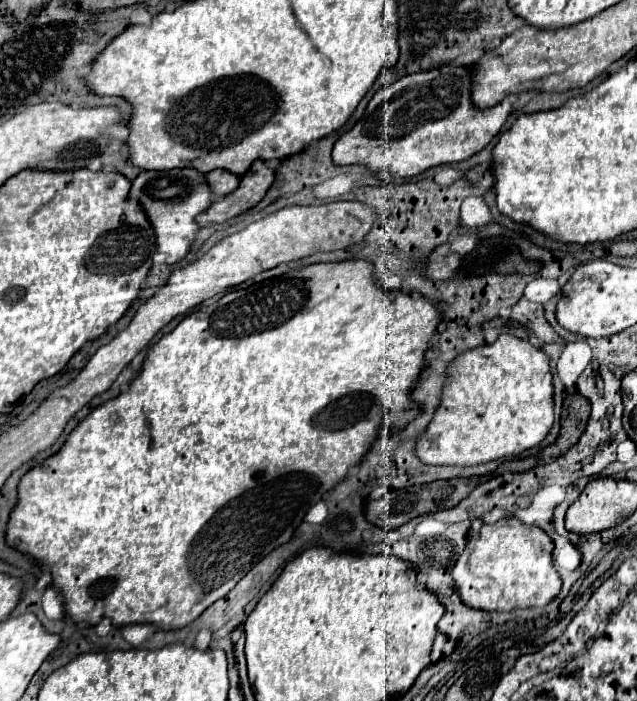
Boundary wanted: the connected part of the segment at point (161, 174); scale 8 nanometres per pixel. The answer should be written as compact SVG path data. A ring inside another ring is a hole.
M170 169L170 171L140 171L140 175L132 181L130 199L136 199L140 207L144 209L154 235L156 235L156 247L158 253L166 255L166 263L180 261L200 227L196 225L196 215L208 209L212 203L212 191L206 187L206 179L202 173L194 169Z

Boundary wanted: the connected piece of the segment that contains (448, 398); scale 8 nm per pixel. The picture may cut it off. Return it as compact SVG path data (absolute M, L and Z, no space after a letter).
M502 333L494 343L484 343L464 351L448 363L440 403L432 421L416 441L416 457L426 465L482 465L498 457L518 455L530 447L536 447L554 423L552 395L554 387L548 355L526 339Z

